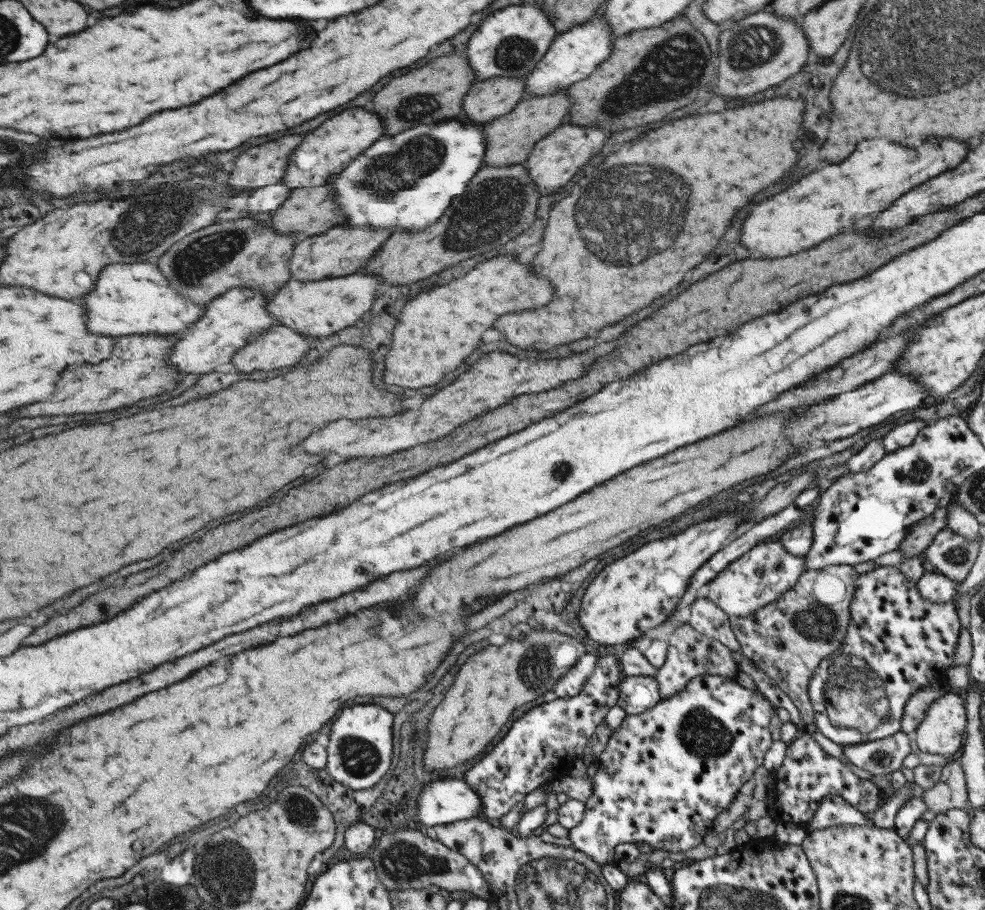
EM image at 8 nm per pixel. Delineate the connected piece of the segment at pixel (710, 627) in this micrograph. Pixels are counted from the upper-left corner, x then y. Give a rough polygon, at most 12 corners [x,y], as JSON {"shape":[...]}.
{"shape":[[707,598],[694,600],[686,623],[740,652],[728,616]]}

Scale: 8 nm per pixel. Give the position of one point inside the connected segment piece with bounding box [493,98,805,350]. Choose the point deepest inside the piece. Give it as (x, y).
(725, 158)

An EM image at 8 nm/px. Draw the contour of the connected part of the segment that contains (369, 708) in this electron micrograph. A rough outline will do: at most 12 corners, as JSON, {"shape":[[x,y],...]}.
{"shape":[[345,706],[331,722],[327,774],[351,790],[389,768],[392,716]]}

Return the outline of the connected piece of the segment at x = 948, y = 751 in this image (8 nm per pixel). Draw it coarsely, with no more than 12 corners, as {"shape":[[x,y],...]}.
{"shape":[[945,692],[913,738],[921,752],[949,757],[961,746],[963,700]]}

